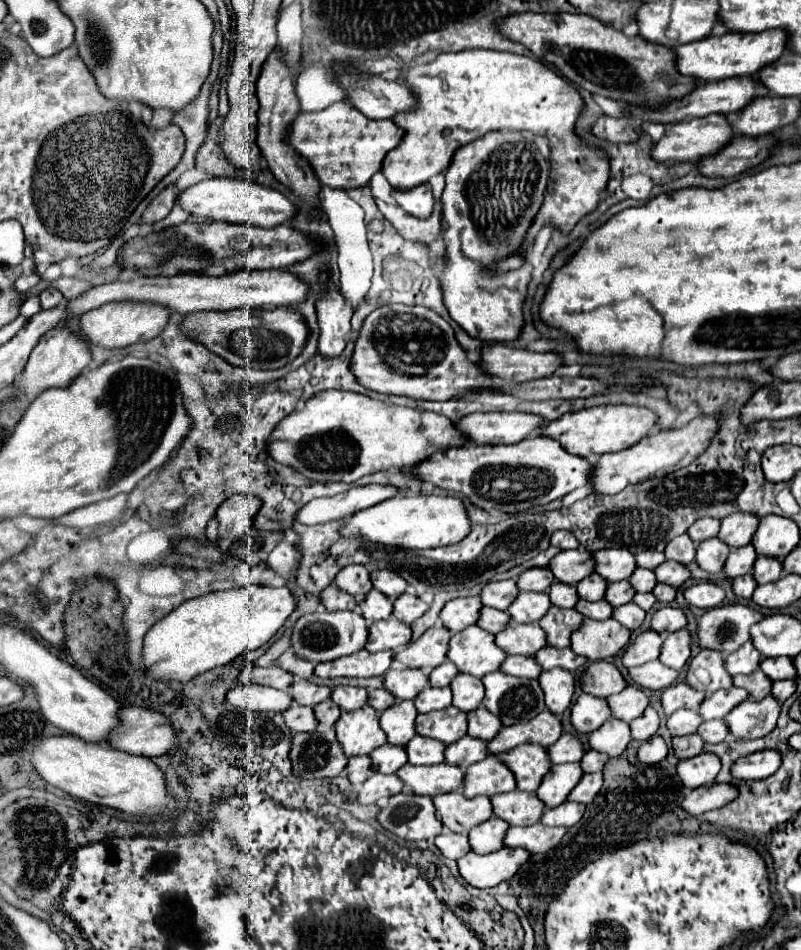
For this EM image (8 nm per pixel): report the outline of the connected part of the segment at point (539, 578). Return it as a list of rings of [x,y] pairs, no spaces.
[[[526,569],[518,577],[518,589],[520,591],[548,591],[550,583],[554,583],[554,575],[550,575],[548,569]]]

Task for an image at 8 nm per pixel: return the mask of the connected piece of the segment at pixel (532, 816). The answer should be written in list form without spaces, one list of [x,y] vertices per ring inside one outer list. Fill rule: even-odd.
[[[524,791],[494,795],[492,805],[494,815],[508,821],[510,825],[534,825],[540,821],[546,807],[536,795]]]

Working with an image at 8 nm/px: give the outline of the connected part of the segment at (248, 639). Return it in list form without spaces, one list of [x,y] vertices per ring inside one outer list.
[[[248,585],[190,599],[148,631],[144,667],[152,677],[162,681],[190,681],[204,671],[228,665],[246,651],[266,645],[294,609],[296,599],[288,587]]]

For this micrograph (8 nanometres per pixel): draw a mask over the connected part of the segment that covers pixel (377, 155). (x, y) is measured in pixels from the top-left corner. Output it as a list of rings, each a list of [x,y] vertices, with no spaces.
[[[334,103],[318,113],[298,115],[290,129],[290,145],[304,155],[318,181],[328,187],[356,189],[366,187],[374,173],[380,171],[384,155],[404,137],[404,129],[392,119],[368,119],[348,103]]]

